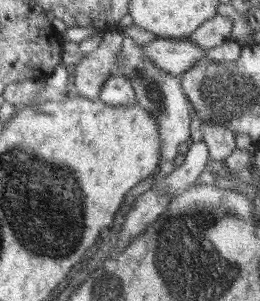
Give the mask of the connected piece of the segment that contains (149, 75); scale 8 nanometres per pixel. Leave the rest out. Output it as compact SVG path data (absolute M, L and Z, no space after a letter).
M129 36L124 37L123 64L117 69L133 84L133 90L136 92L136 103L140 104L146 111L150 111L152 116L156 116L160 124L161 138L163 139L163 157L168 161L176 159L176 155L182 153L191 143L190 140L190 107L188 107L188 98L183 90L182 79L179 76L172 75L163 69L160 69L146 53L146 47L138 45L134 39Z

